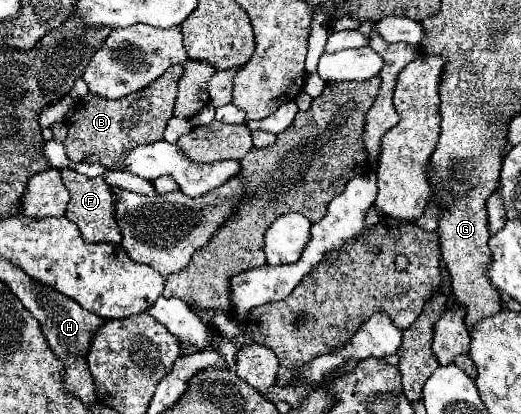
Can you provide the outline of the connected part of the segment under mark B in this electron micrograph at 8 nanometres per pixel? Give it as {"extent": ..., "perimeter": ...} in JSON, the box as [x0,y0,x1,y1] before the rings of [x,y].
{"extent":[64,65,182,169],"perimeter":[[[174,65],[162,77],[158,77],[154,85],[142,89],[140,93],[132,93],[124,99],[110,101],[92,93],[82,97],[76,103],[72,117],[66,121],[68,135],[64,147],[68,151],[68,159],[74,163],[100,163],[104,167],[108,165],[108,169],[116,169],[116,165],[120,165],[124,155],[132,149],[162,141],[166,123],[174,113],[180,77],[182,65]]]}

